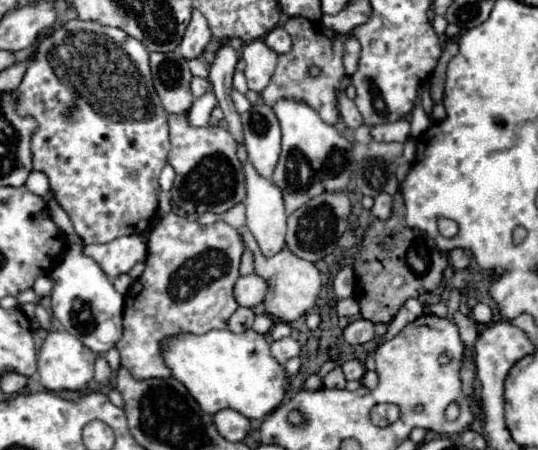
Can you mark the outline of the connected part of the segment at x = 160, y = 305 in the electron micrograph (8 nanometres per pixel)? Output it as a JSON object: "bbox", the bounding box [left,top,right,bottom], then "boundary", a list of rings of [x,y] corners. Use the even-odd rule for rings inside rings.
{"bbox":[115,213,243,381],"boundary":[[[167,213],[155,223],[147,241],[145,271],[125,293],[123,337],[115,345],[121,353],[121,365],[137,381],[171,375],[159,349],[165,337],[185,331],[199,335],[227,327],[227,319],[239,307],[233,299],[233,285],[239,277],[243,249],[241,235],[225,221],[201,225],[177,213]]]}

